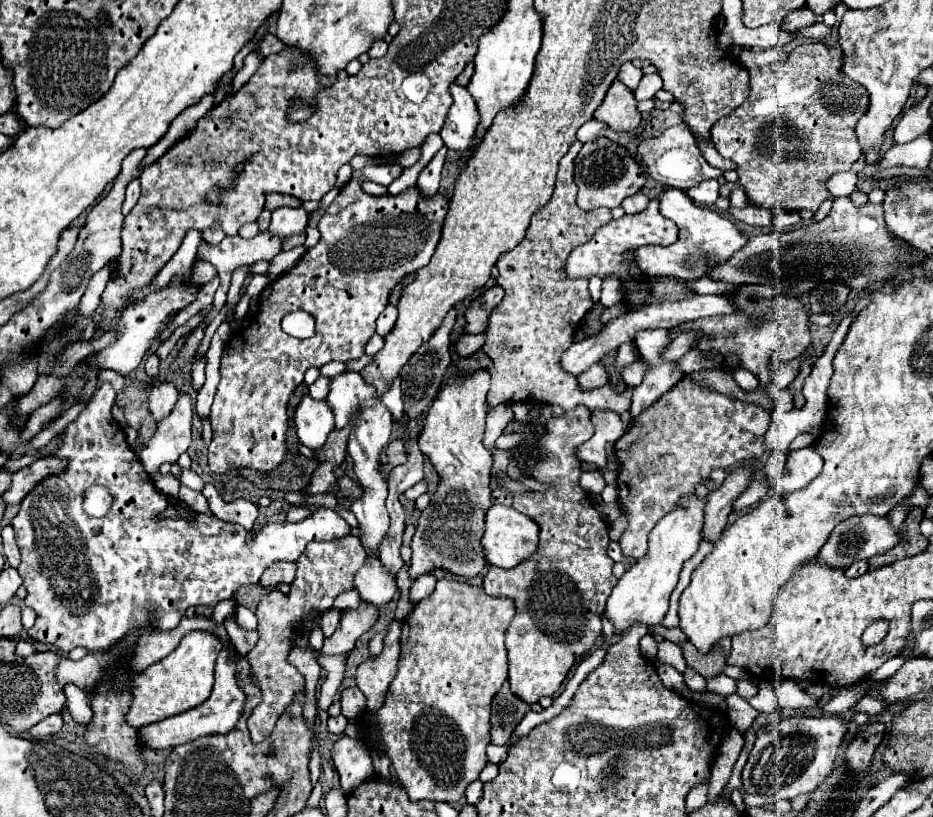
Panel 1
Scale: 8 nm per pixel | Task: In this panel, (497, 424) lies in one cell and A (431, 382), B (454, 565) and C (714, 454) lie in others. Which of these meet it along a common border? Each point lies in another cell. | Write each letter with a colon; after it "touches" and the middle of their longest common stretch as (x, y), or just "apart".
A: apart
B: touches (484, 433)
C: apart

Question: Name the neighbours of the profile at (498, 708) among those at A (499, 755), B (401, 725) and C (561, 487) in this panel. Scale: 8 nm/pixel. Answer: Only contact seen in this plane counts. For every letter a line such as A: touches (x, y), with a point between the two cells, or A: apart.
A: touches (498, 744)
B: touches (490, 709)
C: touches (517, 694)

